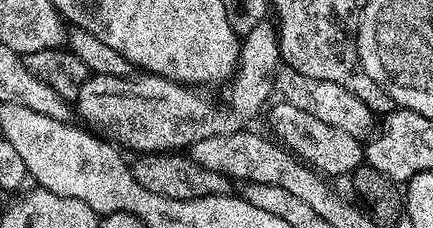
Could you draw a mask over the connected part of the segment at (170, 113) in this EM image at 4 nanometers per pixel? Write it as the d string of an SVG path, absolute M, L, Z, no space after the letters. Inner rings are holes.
M265 20L258 28L243 35L236 73L229 85L229 106L219 110L197 87L136 72L126 78L92 74L86 84L82 84L82 92L78 92L74 100L74 110L79 117L81 114L86 121L93 122L88 123L93 127L101 126L105 130L103 133L121 147L129 146L135 152L145 153L176 152L213 136L247 129L273 97L276 71L281 65L279 33L271 21Z

